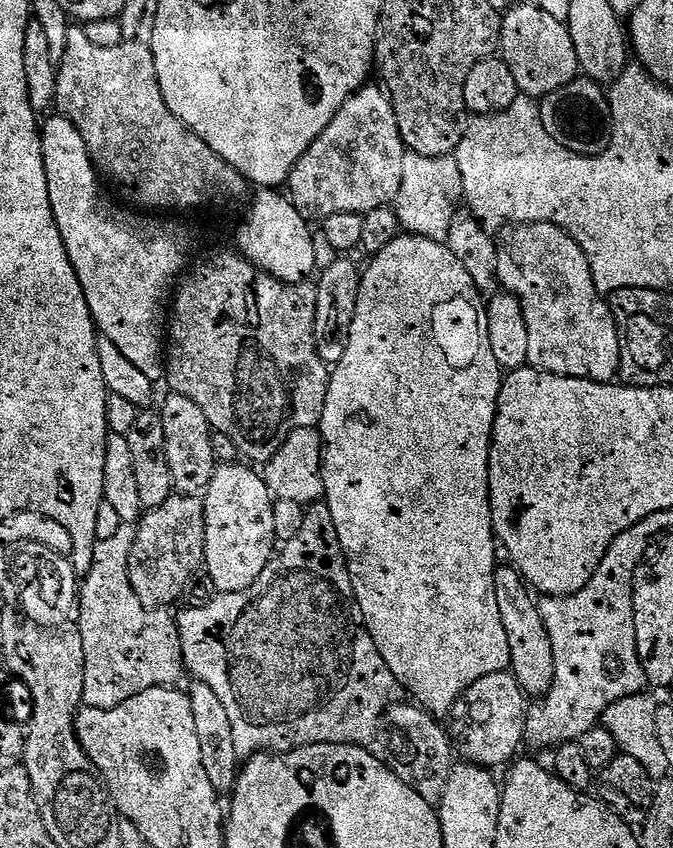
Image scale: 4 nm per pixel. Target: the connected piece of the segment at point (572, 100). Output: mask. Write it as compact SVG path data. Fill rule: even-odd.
M577 78L539 101L542 126L546 126L558 146L566 146L566 150L583 156L601 156L608 149L608 144L612 141L609 113L595 112L592 109L609 107L610 100L607 95L604 97L604 92L605 89L595 80Z

